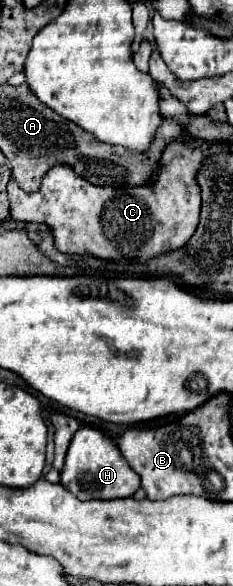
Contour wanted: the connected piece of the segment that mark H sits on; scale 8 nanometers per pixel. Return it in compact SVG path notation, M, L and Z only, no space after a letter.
M82 426L74 434L60 476L62 476L60 484L66 486L80 500L128 498L140 488L140 476L122 458L118 446L110 438L106 438L100 430L90 426Z

